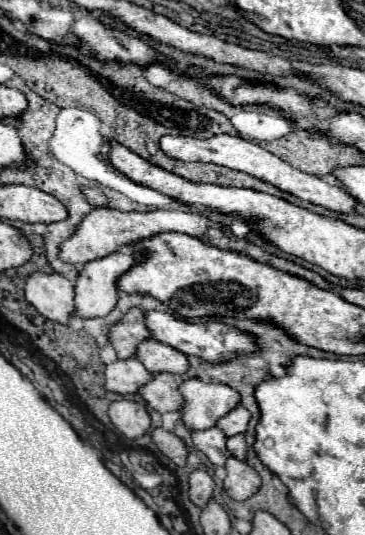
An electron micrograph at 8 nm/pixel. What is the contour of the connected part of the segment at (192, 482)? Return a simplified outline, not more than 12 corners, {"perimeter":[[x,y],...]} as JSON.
{"perimeter":[[205,470],[191,472],[189,498],[203,508],[215,482]]}

